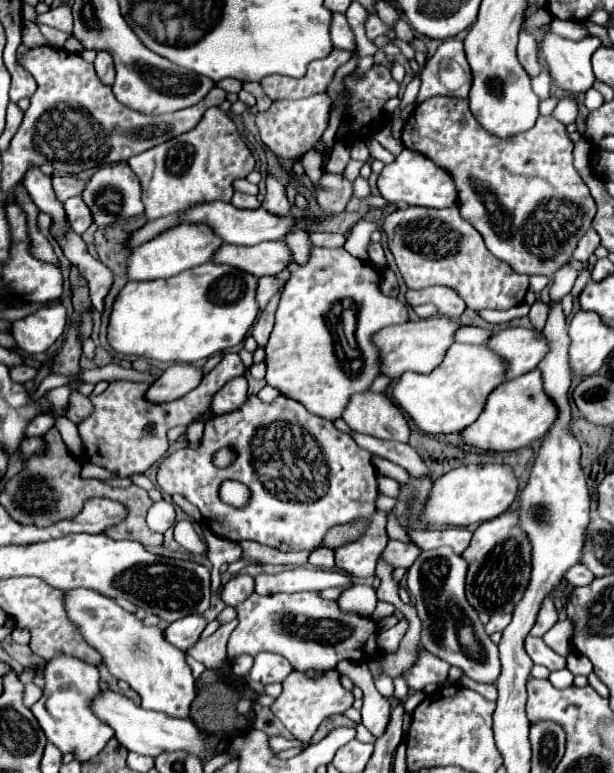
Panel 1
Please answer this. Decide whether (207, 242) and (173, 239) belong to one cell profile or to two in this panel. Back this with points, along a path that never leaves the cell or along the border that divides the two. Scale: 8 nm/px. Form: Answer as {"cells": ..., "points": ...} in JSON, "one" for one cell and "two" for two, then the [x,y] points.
{"cells":"one","points":[[189,241]]}

